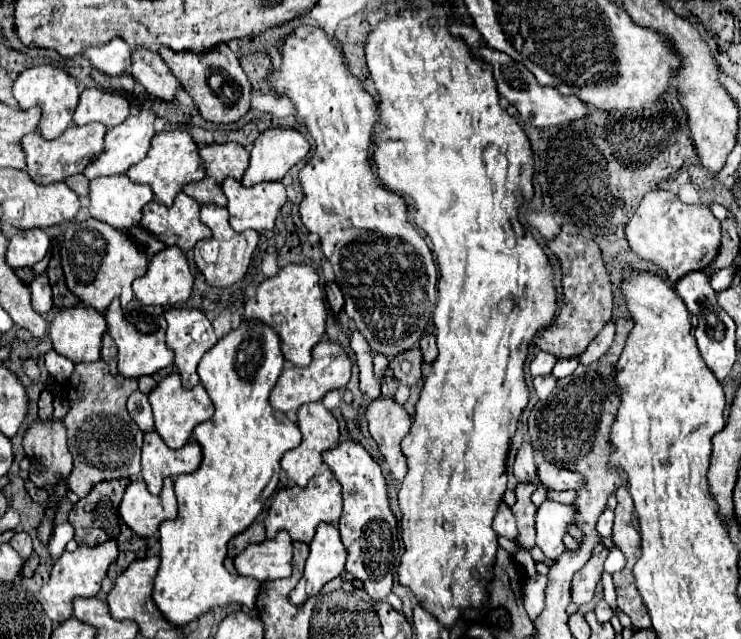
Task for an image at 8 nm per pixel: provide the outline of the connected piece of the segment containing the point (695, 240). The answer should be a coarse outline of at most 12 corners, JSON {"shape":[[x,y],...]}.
{"shape":[[648,192],[630,248],[678,282],[720,248],[708,206]]}

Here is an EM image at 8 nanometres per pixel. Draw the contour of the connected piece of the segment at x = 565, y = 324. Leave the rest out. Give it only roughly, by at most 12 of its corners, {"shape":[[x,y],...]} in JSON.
{"shape":[[574,224],[548,242],[564,306],[536,346],[576,358],[612,316],[610,274]]}

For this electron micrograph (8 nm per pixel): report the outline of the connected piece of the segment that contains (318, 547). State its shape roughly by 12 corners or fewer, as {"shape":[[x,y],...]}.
{"shape":[[318,524],[294,604],[304,604],[344,572],[346,546]]}

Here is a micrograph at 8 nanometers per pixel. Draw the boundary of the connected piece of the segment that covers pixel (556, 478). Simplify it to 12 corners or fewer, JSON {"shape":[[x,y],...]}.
{"shape":[[542,462],[540,482],[550,490],[578,490],[586,478],[578,472]]}

